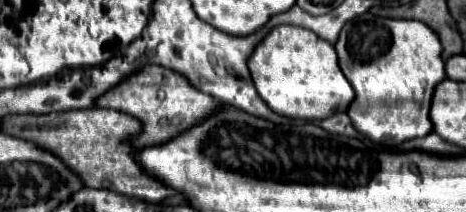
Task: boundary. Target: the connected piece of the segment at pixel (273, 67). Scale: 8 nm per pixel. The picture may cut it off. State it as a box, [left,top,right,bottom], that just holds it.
[249,27,355,119]

